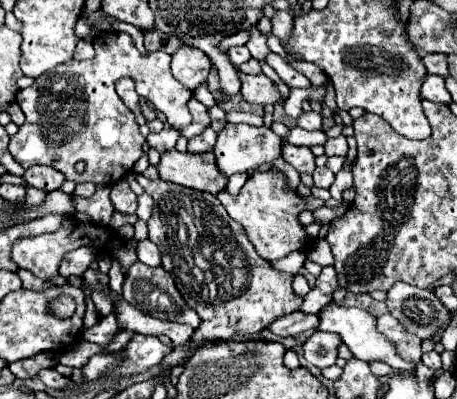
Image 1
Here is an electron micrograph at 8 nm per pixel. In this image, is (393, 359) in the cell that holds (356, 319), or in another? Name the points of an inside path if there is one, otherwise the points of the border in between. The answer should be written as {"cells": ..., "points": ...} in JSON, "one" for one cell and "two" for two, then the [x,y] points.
{"cells":"one","points":[[372,344]]}

